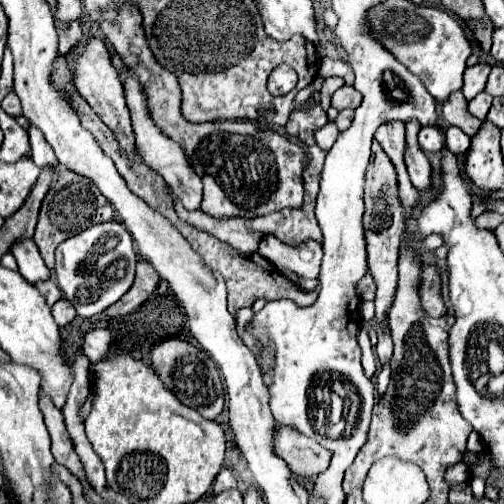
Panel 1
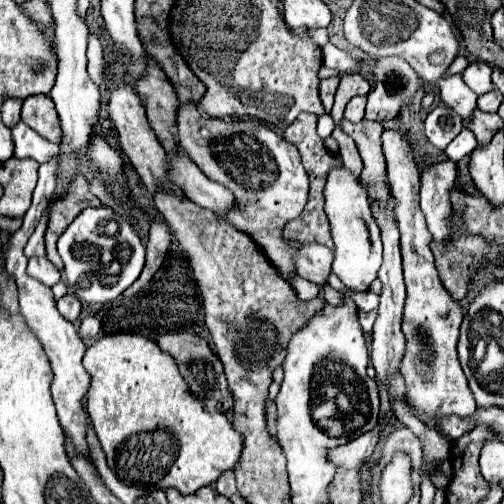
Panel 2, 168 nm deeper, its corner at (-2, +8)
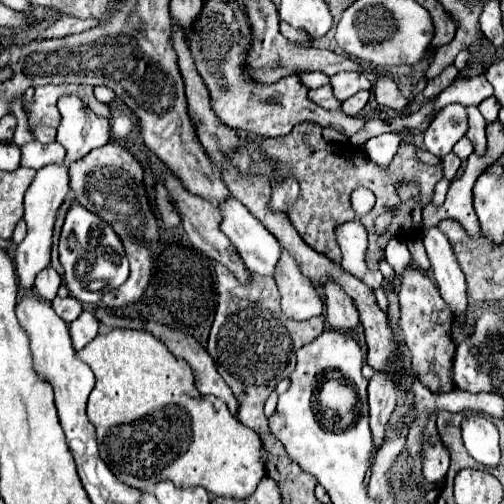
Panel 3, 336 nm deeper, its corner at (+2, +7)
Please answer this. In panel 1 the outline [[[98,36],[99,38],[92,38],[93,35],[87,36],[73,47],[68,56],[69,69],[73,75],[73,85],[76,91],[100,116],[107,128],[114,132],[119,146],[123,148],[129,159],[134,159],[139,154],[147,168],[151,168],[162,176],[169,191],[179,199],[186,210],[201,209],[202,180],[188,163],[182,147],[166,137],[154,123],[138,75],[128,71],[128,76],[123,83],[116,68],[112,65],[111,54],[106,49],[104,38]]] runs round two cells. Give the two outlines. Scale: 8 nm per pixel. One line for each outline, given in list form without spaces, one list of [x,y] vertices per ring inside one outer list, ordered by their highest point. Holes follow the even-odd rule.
[[[93,35],[84,38],[81,43],[74,46],[68,56],[69,69],[73,75],[73,85],[78,94],[86,100],[92,110],[100,116],[102,122],[114,132],[118,144],[123,148],[129,159],[136,157],[135,135],[130,121],[130,114],[124,97],[123,82],[112,65],[111,54],[105,46],[102,36],[92,38]]]
[[[128,71],[123,88],[126,106],[129,110],[130,121],[135,135],[137,154],[142,157],[142,161],[146,164],[147,168],[151,168],[154,172],[162,176],[167,187],[169,187],[169,191],[179,199],[179,202],[184,205],[186,210],[196,211],[201,209],[201,202],[203,200],[202,180],[188,163],[182,147],[178,143],[174,143],[171,138],[166,137],[162,130],[154,123],[138,75]]]

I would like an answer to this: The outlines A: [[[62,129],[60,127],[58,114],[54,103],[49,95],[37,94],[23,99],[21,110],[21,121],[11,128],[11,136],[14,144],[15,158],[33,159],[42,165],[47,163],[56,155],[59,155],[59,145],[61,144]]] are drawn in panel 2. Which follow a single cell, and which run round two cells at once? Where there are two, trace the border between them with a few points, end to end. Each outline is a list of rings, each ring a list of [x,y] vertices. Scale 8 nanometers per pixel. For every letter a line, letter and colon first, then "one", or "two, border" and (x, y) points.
A: two, border (21, 121), (27, 123), (45, 139), (58, 145)

